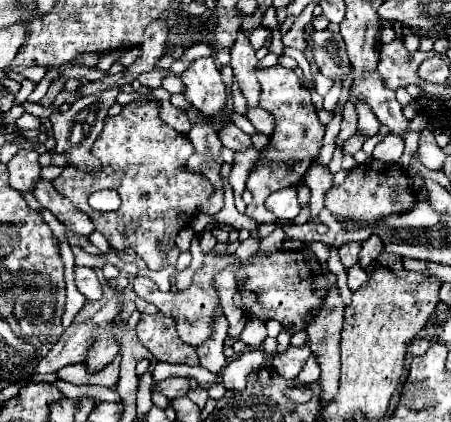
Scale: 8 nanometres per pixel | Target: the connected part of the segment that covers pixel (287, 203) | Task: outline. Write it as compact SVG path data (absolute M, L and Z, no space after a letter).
M296 186L282 188L266 198L266 208L278 218L278 220L292 220L300 212L300 204L296 200Z

